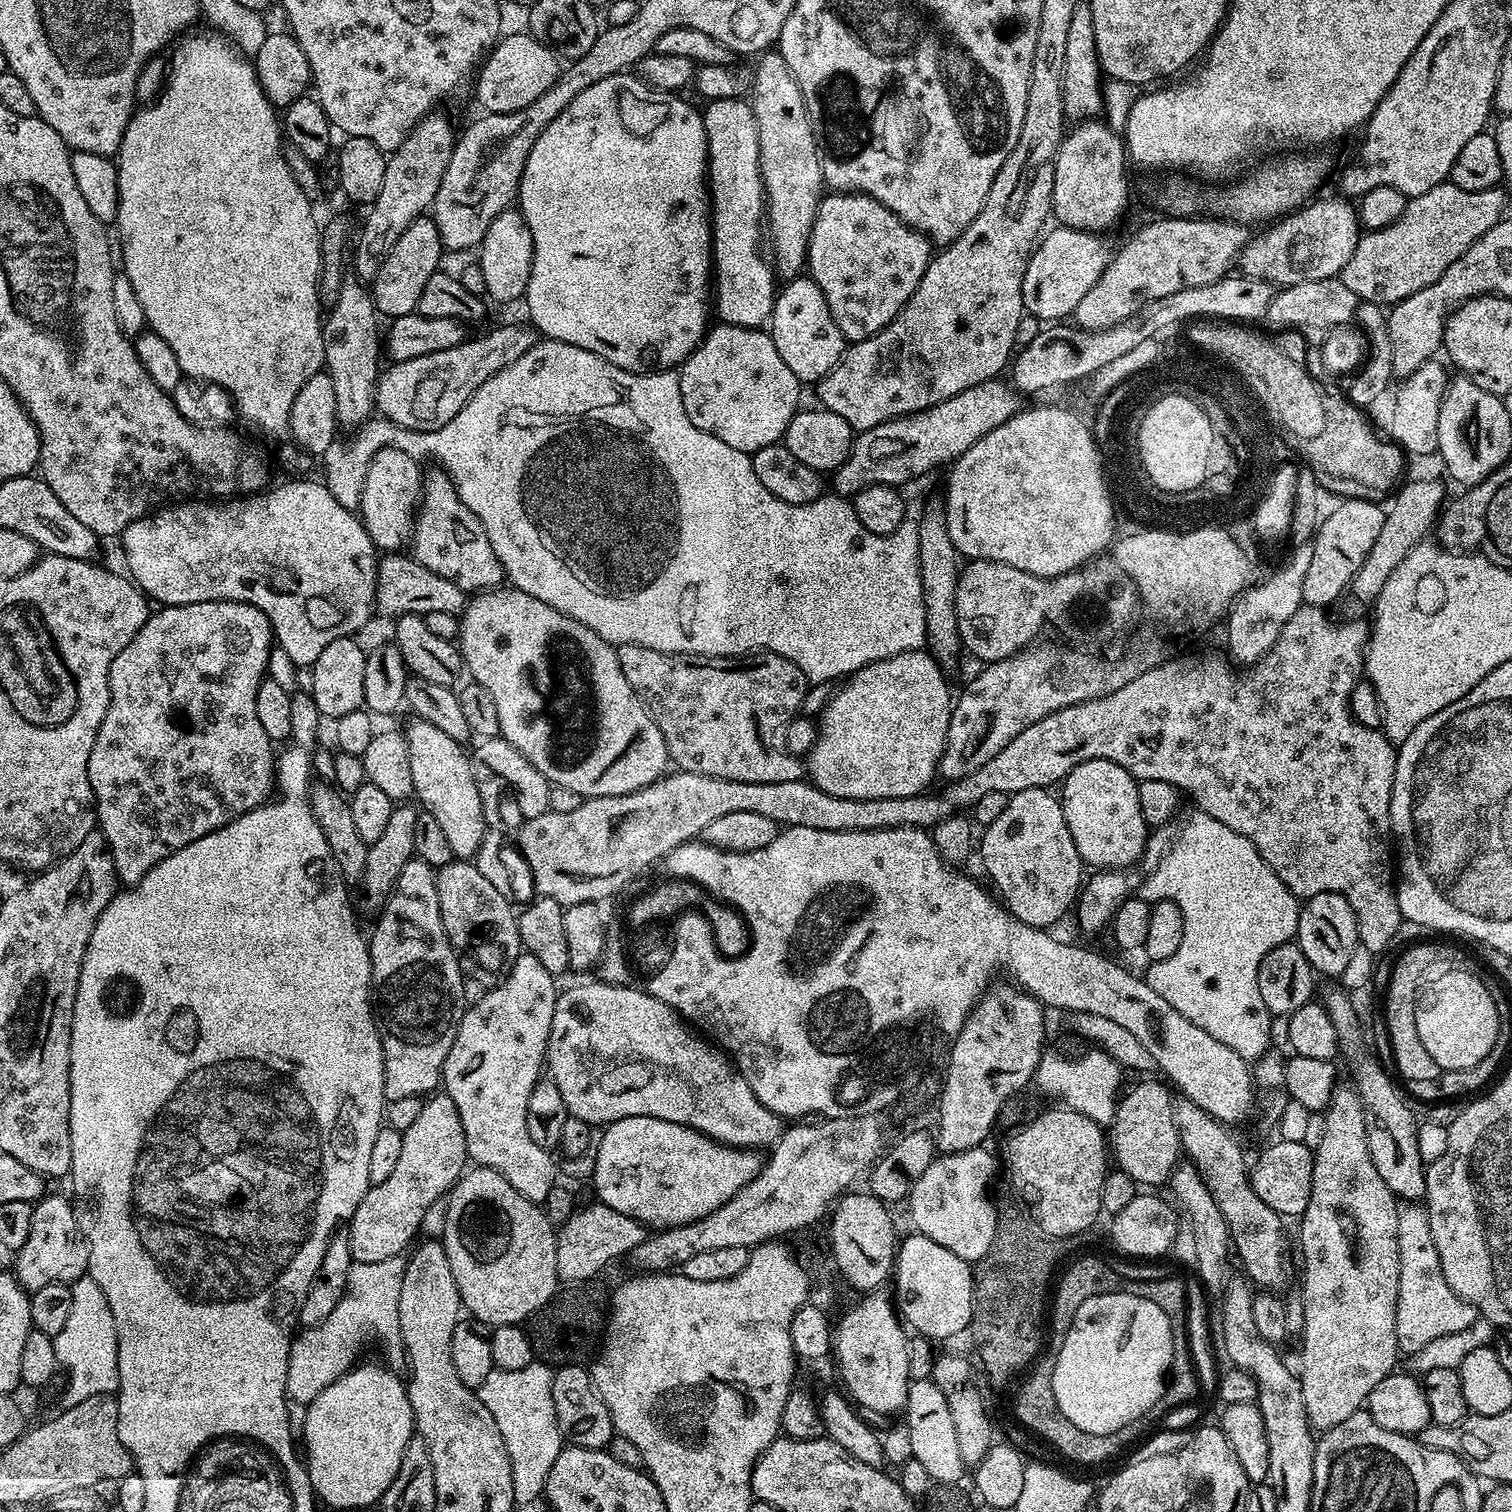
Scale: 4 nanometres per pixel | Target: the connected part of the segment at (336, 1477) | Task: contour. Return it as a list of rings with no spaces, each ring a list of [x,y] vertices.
[[[380,1364],[353,1366],[324,1390],[311,1404],[304,1416],[304,1444],[308,1447],[308,1480],[313,1493],[332,1508],[368,1508],[377,1503],[384,1491],[394,1482],[402,1466],[402,1454],[414,1435],[412,1407],[405,1381],[399,1380]]]

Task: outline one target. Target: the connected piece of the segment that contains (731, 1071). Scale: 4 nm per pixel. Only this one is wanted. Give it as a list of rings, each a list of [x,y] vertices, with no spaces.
[[[594,980],[557,995],[546,1060],[569,1115],[601,1126],[626,1117],[662,1118],[686,1125],[727,1147],[755,1149],[775,1144],[784,1129],[781,1117],[758,1102],[727,1053],[702,1037],[672,1007],[645,989],[632,987]]]

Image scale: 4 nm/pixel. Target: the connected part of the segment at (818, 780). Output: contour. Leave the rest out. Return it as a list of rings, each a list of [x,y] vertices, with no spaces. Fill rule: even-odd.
[[[917,650],[867,664],[847,677],[845,684],[848,685],[825,706],[820,737],[812,753],[806,756],[806,772],[811,783],[834,798],[851,800],[921,795],[925,791],[924,784],[937,779],[940,756],[948,740],[954,696],[948,693],[943,671],[935,656]]]

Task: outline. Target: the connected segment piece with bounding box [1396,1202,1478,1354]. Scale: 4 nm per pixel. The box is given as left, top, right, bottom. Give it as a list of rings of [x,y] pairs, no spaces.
[[[1404,1202],[1398,1207],[1398,1306],[1396,1307],[1396,1341],[1400,1352],[1414,1354],[1426,1342],[1438,1338],[1442,1334],[1457,1332],[1478,1319],[1476,1308],[1468,1304],[1446,1282],[1442,1274],[1442,1262],[1438,1262],[1438,1246],[1434,1246],[1434,1234],[1430,1234],[1427,1207],[1416,1202]]]

